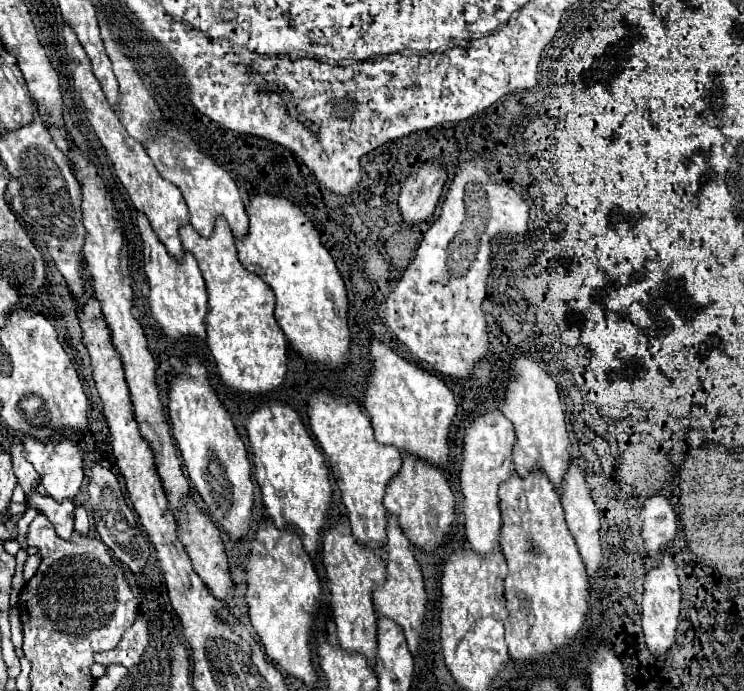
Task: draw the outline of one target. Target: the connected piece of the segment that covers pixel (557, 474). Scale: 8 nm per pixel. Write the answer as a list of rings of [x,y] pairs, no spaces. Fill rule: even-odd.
[[[518,356],[514,360],[514,376],[508,382],[508,390],[500,410],[508,420],[512,420],[516,430],[516,446],[512,450],[514,452],[512,456],[518,474],[524,476],[534,466],[540,466],[548,476],[548,480],[560,492],[560,484],[570,462],[570,452],[568,452],[570,440],[568,440],[568,430],[566,430],[556,382],[532,358]]]

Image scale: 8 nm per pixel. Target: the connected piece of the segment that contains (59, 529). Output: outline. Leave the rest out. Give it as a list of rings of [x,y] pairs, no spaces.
[[[34,486],[32,492],[26,496],[26,504],[30,508],[38,510],[40,514],[44,514],[60,538],[64,538],[64,540],[70,538],[70,534],[74,530],[74,504],[72,504],[72,500],[56,502],[50,496],[40,496],[38,488]]]

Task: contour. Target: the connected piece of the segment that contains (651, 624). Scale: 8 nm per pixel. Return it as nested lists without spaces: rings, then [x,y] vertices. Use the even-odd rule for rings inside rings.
[[[664,552],[658,566],[654,566],[644,580],[644,596],[642,596],[642,630],[648,644],[648,650],[654,656],[660,656],[668,652],[668,648],[674,642],[676,626],[678,626],[678,614],[680,614],[680,582],[678,582],[678,568],[670,552]]]

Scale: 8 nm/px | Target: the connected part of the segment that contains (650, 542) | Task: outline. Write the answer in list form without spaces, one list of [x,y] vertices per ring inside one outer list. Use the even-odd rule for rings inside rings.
[[[652,496],[644,502],[642,540],[648,556],[666,550],[666,544],[676,536],[676,512],[664,496]]]

